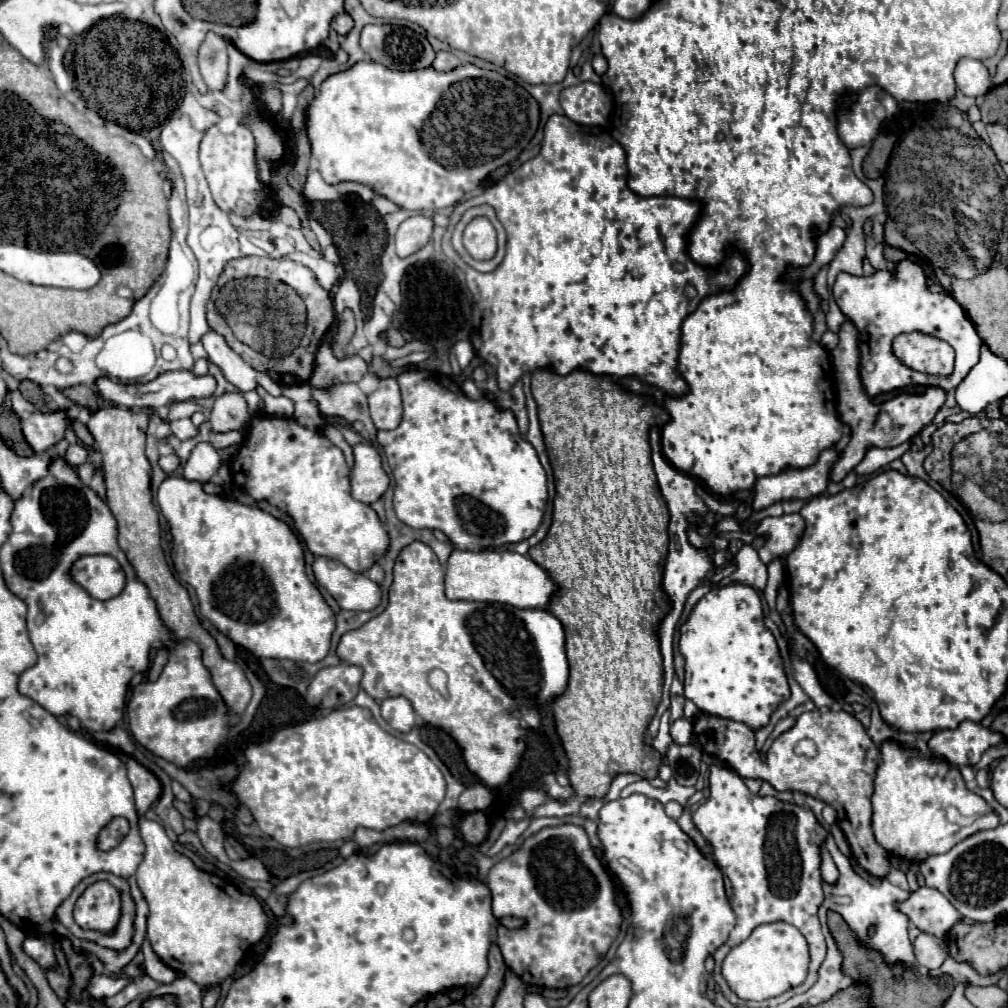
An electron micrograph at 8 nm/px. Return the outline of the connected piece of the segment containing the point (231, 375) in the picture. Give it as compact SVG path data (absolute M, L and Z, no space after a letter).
M208 331L202 337L202 345L208 353L208 359L220 367L226 381L230 381L238 391L252 391L256 387L264 387L270 395L282 395L282 387L278 383L274 383L266 373L256 371L242 357L238 357L226 345L222 335Z

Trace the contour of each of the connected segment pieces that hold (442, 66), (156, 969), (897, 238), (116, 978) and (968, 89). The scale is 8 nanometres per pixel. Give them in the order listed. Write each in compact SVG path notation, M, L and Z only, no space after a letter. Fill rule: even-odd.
M438 51L436 53L436 59L434 59L434 63L432 63L432 67L436 69L436 71L452 71L452 69L456 69L460 65L460 59L454 55L454 53L450 53L450 51Z
M144 937L142 953L144 953L144 969L146 969L146 973L148 973L152 979L162 981L162 983L170 983L170 981L174 981L176 973L174 973L172 969L168 969L168 967L156 957L156 953L152 953L152 947L150 947L148 937Z
M888 219L886 225L884 225L884 239L886 239L888 245L900 247L900 249L904 249L906 253L914 253L914 249L916 249L912 243L908 243L908 241L904 239L904 235L896 229L896 225L894 225L892 219Z
M94 975L88 985L88 993L92 997L112 997L120 993L128 983L130 981L122 975Z
M960 59L954 71L954 79L956 87L970 97L986 95L994 87L988 69L982 65L982 61L976 59Z

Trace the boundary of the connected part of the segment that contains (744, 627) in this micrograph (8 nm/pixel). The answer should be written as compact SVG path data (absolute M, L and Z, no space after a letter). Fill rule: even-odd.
M732 583L710 589L696 603L688 621L680 627L680 651L686 659L684 697L694 701L694 705L704 713L734 719L746 723L752 731L758 731L768 725L770 715L778 709L778 705L790 697L790 687L778 643L762 621L762 601L758 591L750 585Z

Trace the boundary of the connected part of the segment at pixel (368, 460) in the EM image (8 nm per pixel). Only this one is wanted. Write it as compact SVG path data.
M358 443L352 447L352 497L362 503L374 503L388 489L388 475L382 469L380 453L370 443Z

